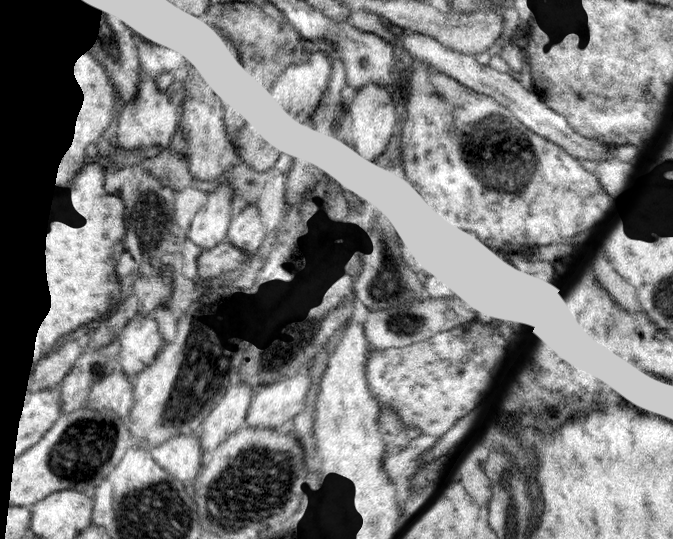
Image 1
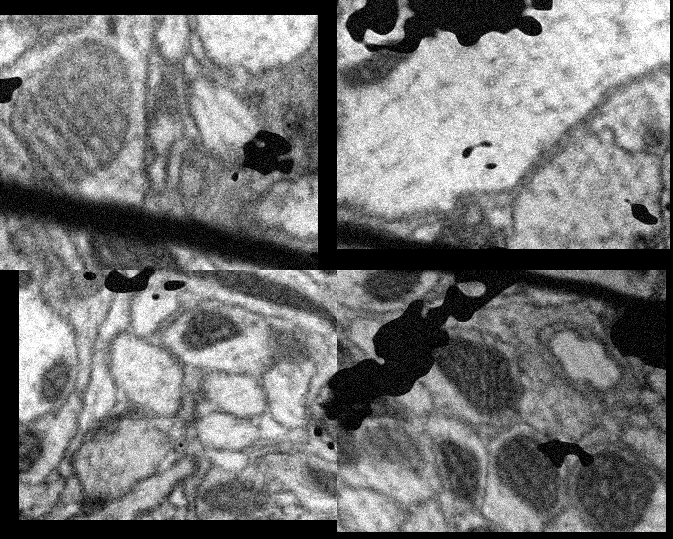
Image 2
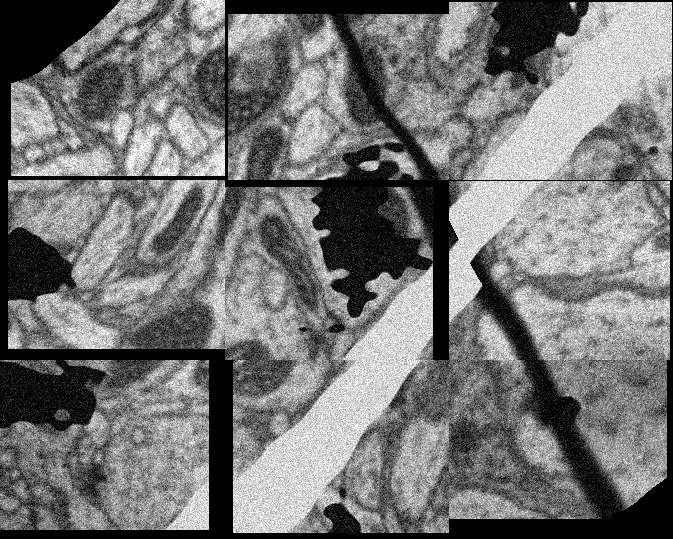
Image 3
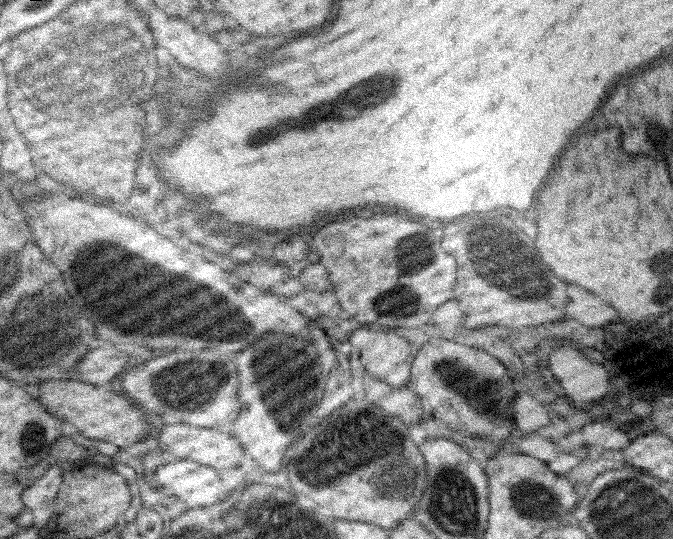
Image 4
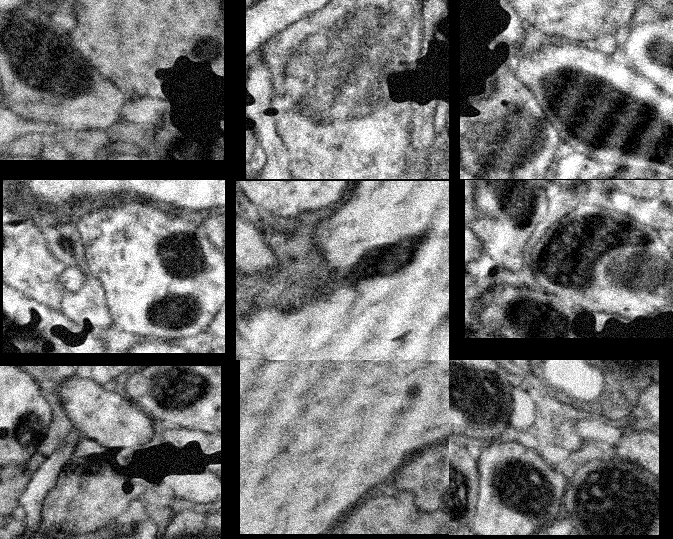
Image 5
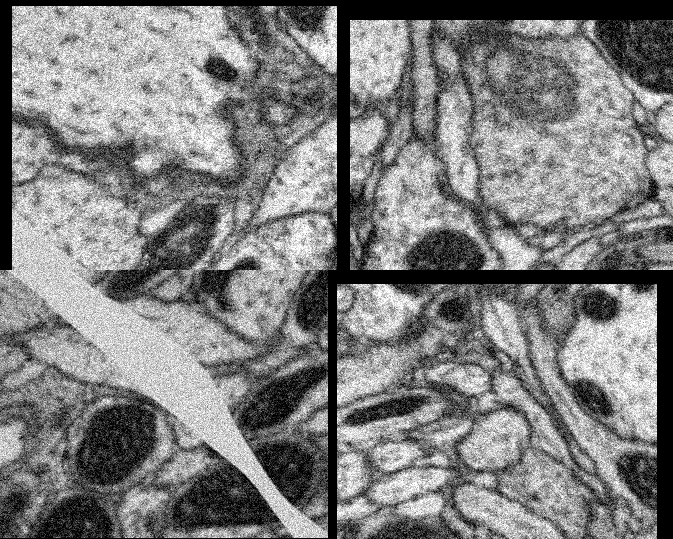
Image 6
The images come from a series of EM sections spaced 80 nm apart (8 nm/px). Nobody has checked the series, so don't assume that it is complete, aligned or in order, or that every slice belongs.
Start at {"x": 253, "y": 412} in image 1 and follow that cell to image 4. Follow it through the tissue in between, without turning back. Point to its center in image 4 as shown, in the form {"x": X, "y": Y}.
{"x": 390, "y": 355}

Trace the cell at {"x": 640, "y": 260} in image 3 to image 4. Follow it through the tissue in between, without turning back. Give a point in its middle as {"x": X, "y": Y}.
{"x": 643, "y": 109}

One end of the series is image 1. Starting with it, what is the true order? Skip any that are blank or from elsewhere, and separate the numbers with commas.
1, 6, 3, 2, 5, 4

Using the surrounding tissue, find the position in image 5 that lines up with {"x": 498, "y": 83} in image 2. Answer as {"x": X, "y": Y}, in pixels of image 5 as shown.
{"x": 297, "y": 439}

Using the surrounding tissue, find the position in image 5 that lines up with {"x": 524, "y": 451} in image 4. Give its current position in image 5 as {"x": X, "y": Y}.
{"x": 512, "y": 441}

